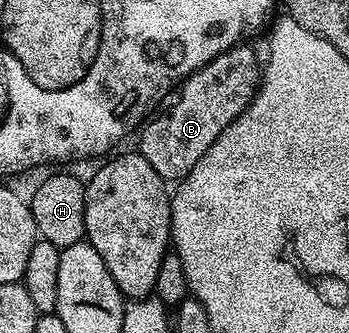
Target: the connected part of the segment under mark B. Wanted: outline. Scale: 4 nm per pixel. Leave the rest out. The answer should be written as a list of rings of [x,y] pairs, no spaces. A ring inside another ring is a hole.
[[[247,47],[230,48],[198,68],[178,89],[175,105],[164,116],[156,115],[142,125],[137,151],[163,181],[178,182],[191,173],[205,150],[251,104],[261,83],[261,64],[255,61],[254,50]]]

